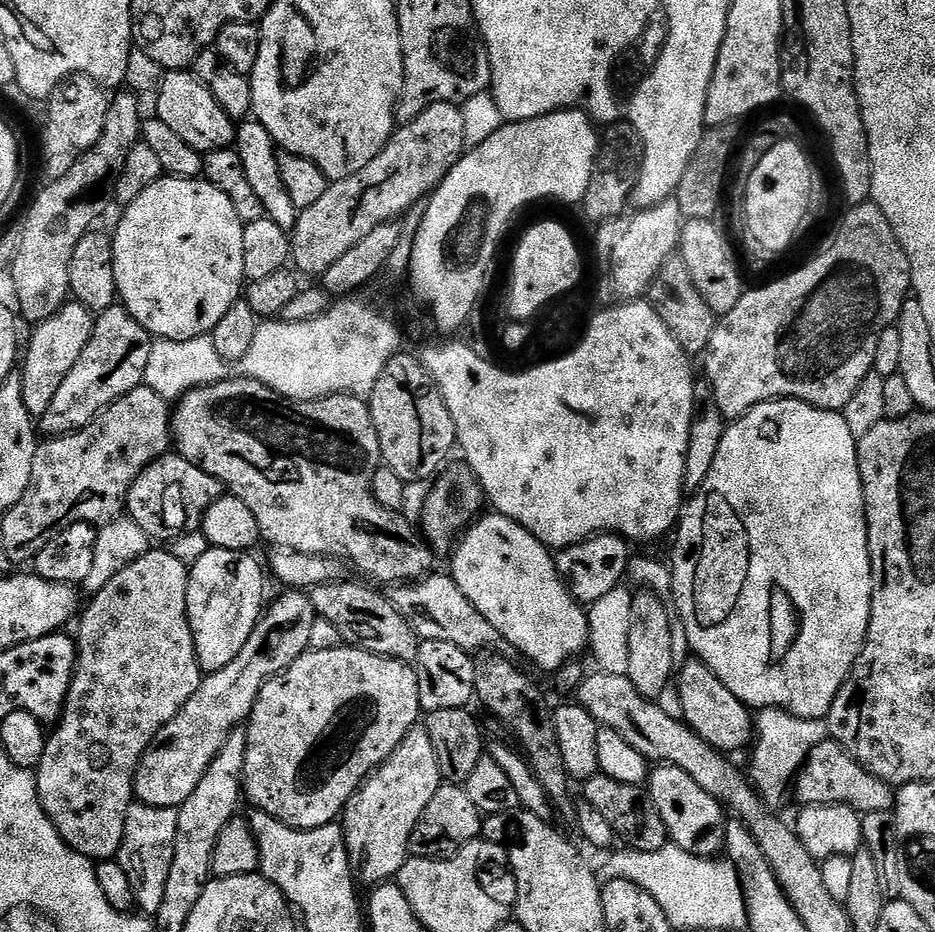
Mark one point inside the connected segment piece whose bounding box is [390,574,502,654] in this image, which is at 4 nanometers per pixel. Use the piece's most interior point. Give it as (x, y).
(433, 606)

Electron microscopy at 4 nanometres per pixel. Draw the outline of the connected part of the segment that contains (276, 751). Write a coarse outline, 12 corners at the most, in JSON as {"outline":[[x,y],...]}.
{"outline":[[304,652],[247,718],[243,795],[321,828],[422,705],[411,663]]}

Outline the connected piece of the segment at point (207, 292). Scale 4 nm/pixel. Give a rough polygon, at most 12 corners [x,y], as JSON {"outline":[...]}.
{"outline":[[165,175],[111,233],[119,303],[153,338],[241,299],[245,223]]}

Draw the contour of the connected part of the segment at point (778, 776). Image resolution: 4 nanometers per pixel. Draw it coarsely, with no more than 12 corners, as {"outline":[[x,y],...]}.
{"outline":[[765,708],[755,717],[750,780],[765,804],[789,795],[824,720]]}

